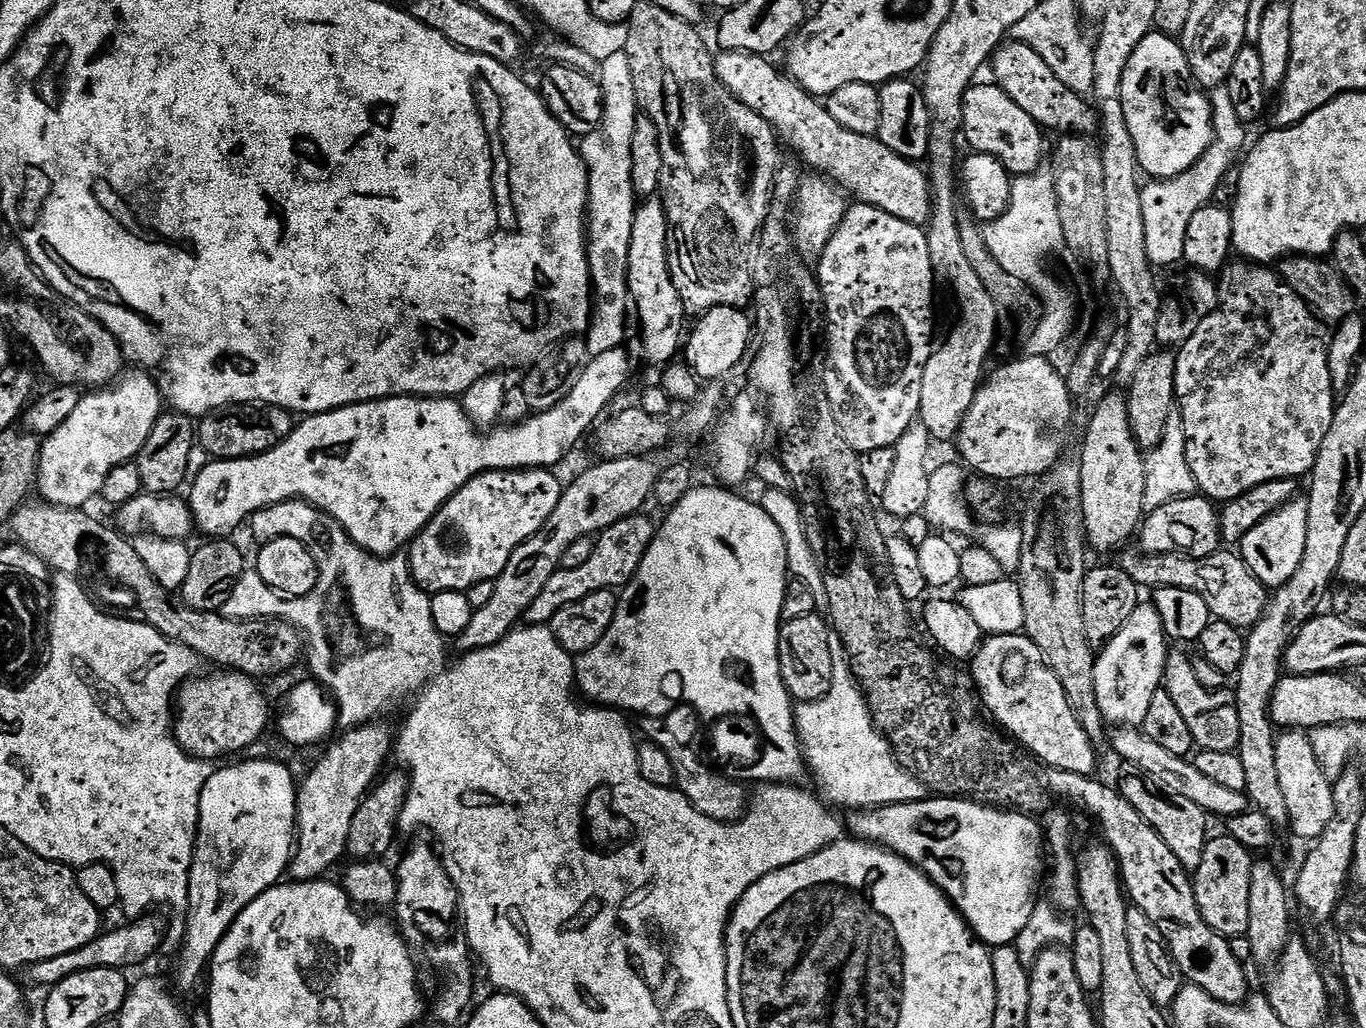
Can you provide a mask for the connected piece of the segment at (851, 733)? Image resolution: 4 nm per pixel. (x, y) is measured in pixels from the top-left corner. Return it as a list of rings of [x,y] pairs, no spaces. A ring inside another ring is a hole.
[[[852,708],[848,714],[837,714],[816,720],[816,757],[810,764],[816,767],[816,780],[824,787],[824,792],[836,804],[845,804],[852,810],[875,810],[888,804],[905,804],[915,800],[927,800],[930,796],[928,785],[918,776],[913,776],[897,759],[895,751],[885,733],[878,727],[871,712],[860,712]]]

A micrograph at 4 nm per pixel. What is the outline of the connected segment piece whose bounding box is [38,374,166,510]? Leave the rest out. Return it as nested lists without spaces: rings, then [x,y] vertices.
[[[128,374],[115,386],[88,395],[81,399],[74,414],[43,441],[40,451],[38,492],[58,508],[80,510],[95,496],[97,499],[104,491],[106,478],[110,478],[110,470],[139,457],[166,408],[159,386],[148,376]]]

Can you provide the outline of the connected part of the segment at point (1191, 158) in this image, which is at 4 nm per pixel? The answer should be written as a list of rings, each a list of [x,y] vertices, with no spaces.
[[[1160,30],[1149,32],[1148,36],[1142,40],[1135,51],[1132,52],[1131,58],[1128,60],[1127,70],[1124,72],[1124,86],[1122,89],[1122,99],[1124,101],[1124,121],[1128,123],[1128,129],[1132,135],[1132,141],[1136,143],[1136,159],[1139,167],[1149,172],[1150,177],[1157,181],[1174,179],[1178,175],[1190,170],[1213,144],[1214,127],[1213,127],[1213,109],[1209,93],[1198,83],[1196,73],[1192,70],[1192,61],[1189,53],[1180,49],[1179,39],[1173,38],[1171,35],[1165,34]]]

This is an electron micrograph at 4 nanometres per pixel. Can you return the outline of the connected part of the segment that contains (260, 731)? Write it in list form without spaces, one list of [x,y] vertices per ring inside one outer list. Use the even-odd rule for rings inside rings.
[[[235,670],[223,673],[210,678],[190,678],[182,682],[176,691],[176,742],[189,757],[196,760],[216,760],[254,745],[265,734],[272,720],[274,706],[255,677]],[[228,740],[232,743],[226,743]]]

